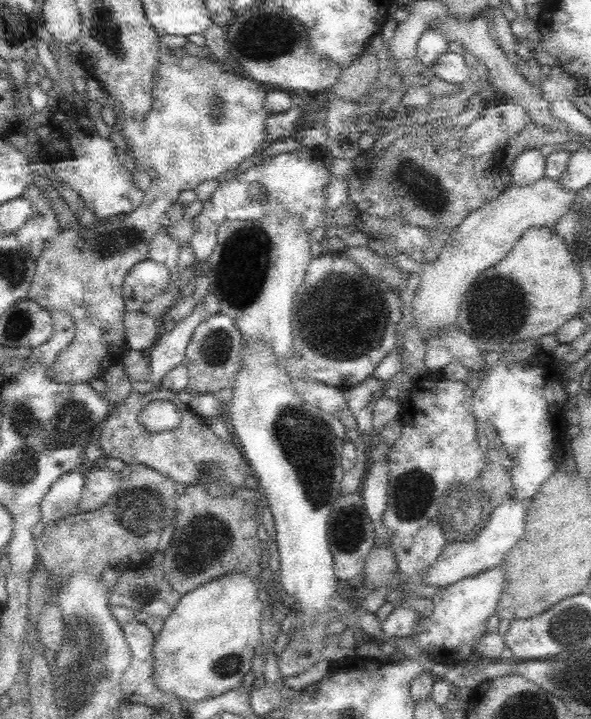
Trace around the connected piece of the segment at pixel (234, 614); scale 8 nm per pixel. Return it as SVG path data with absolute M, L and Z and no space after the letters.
M233 571L182 595L162 625L160 634L155 636L152 654L154 684L176 698L176 702L198 702L220 696L242 685L244 675L251 672L250 660L261 640L261 624L266 617L261 611L264 602L262 593L256 588L256 579L245 575Z

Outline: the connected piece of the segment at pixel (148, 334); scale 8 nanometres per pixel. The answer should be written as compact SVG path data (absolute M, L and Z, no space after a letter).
M126 311L123 314L123 325L126 346L132 350L148 350L160 336L160 332L156 330L154 317L139 312Z

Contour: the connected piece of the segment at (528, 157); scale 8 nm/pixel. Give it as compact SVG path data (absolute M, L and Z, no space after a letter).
M526 148L510 168L512 175L511 184L528 186L532 182L543 178L546 168L546 157L540 152L540 149Z

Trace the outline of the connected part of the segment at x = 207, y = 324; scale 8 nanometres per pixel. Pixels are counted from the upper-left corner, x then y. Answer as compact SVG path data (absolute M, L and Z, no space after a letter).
M212 313L203 320L194 331L185 352L183 364L188 368L187 391L195 394L216 393L224 388L233 388L239 367L240 349L243 345L241 332L227 315Z

